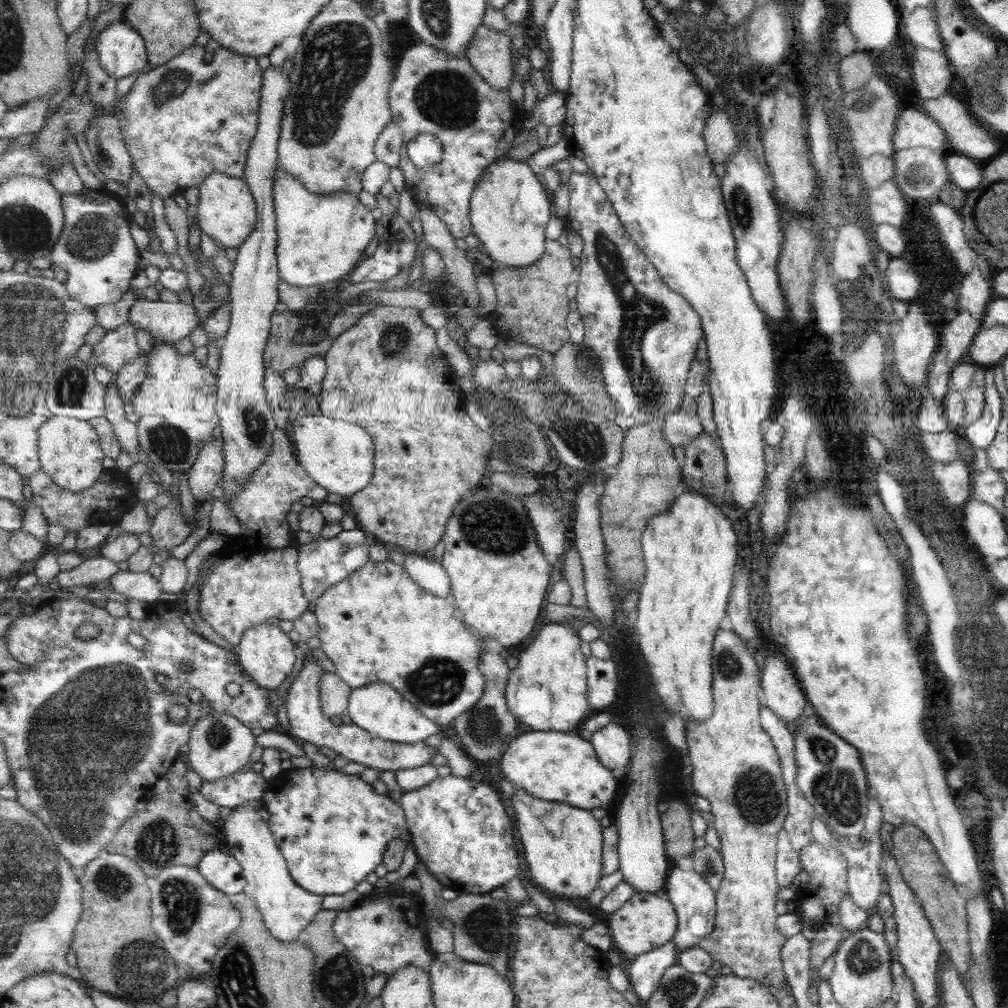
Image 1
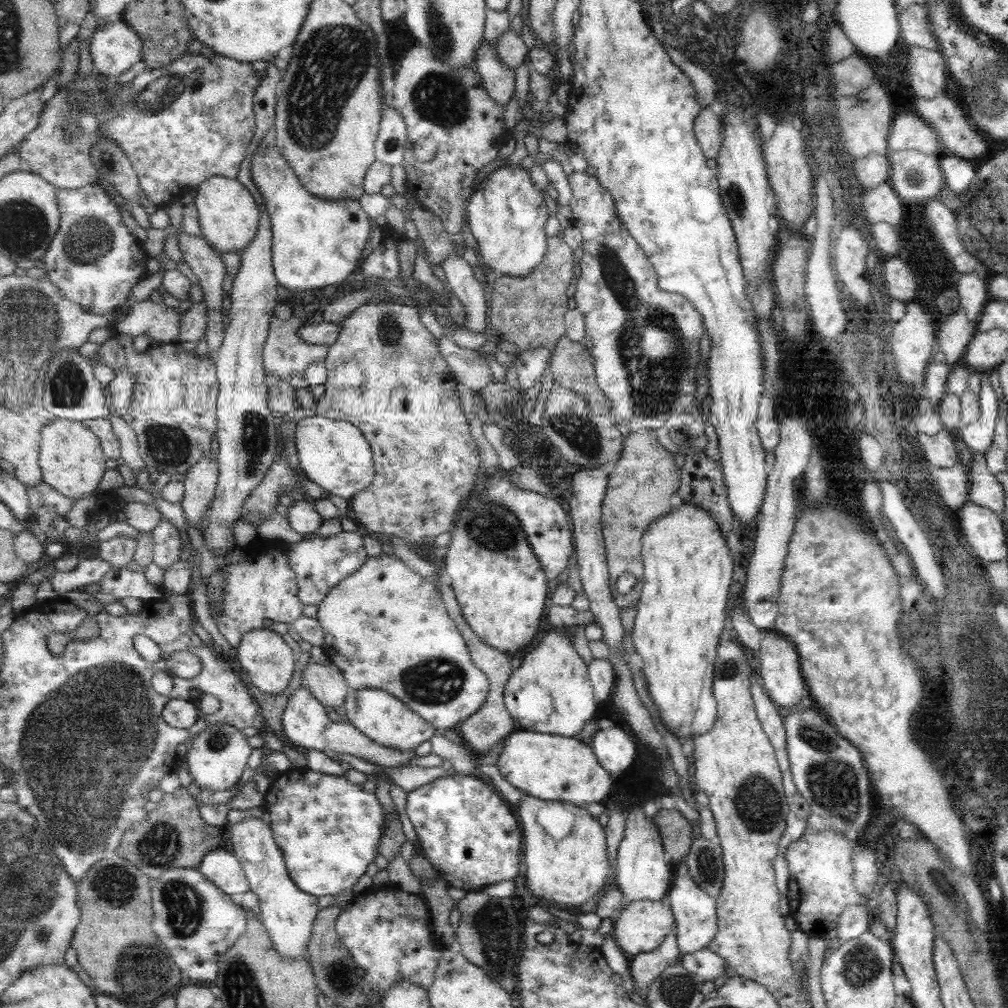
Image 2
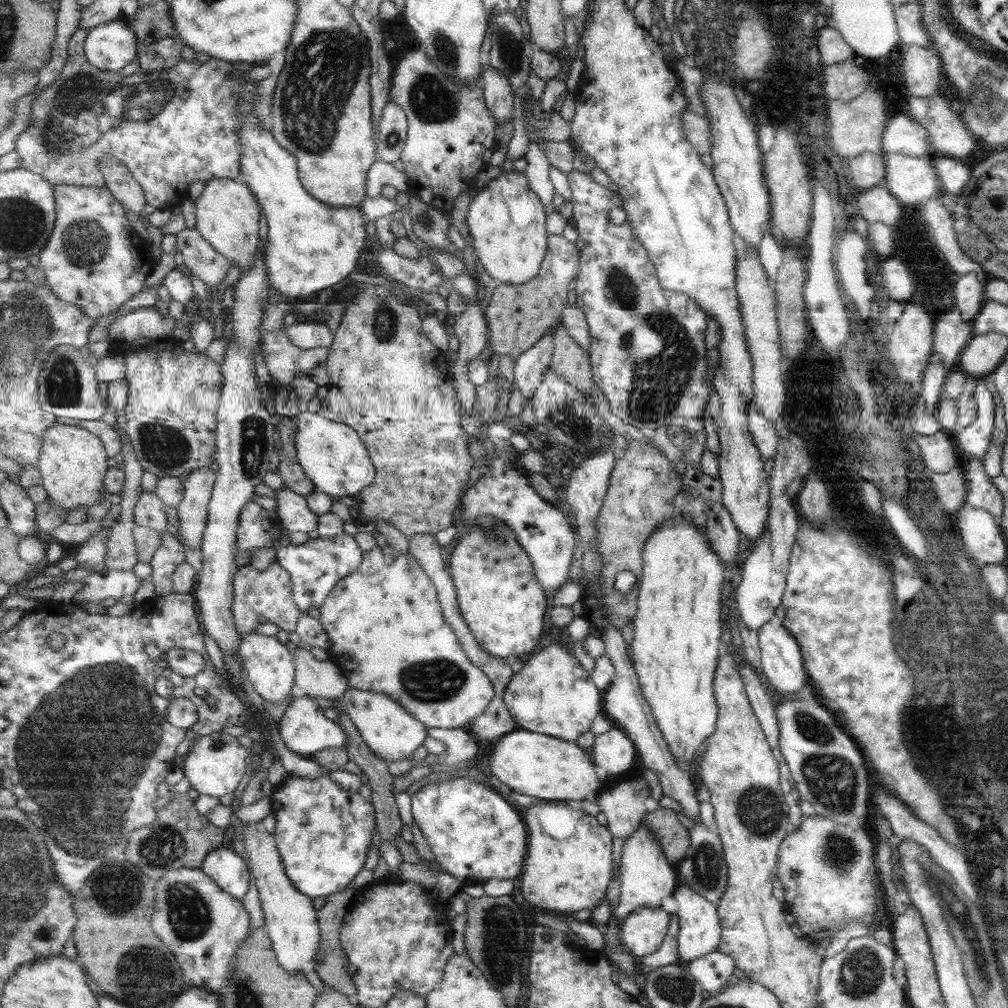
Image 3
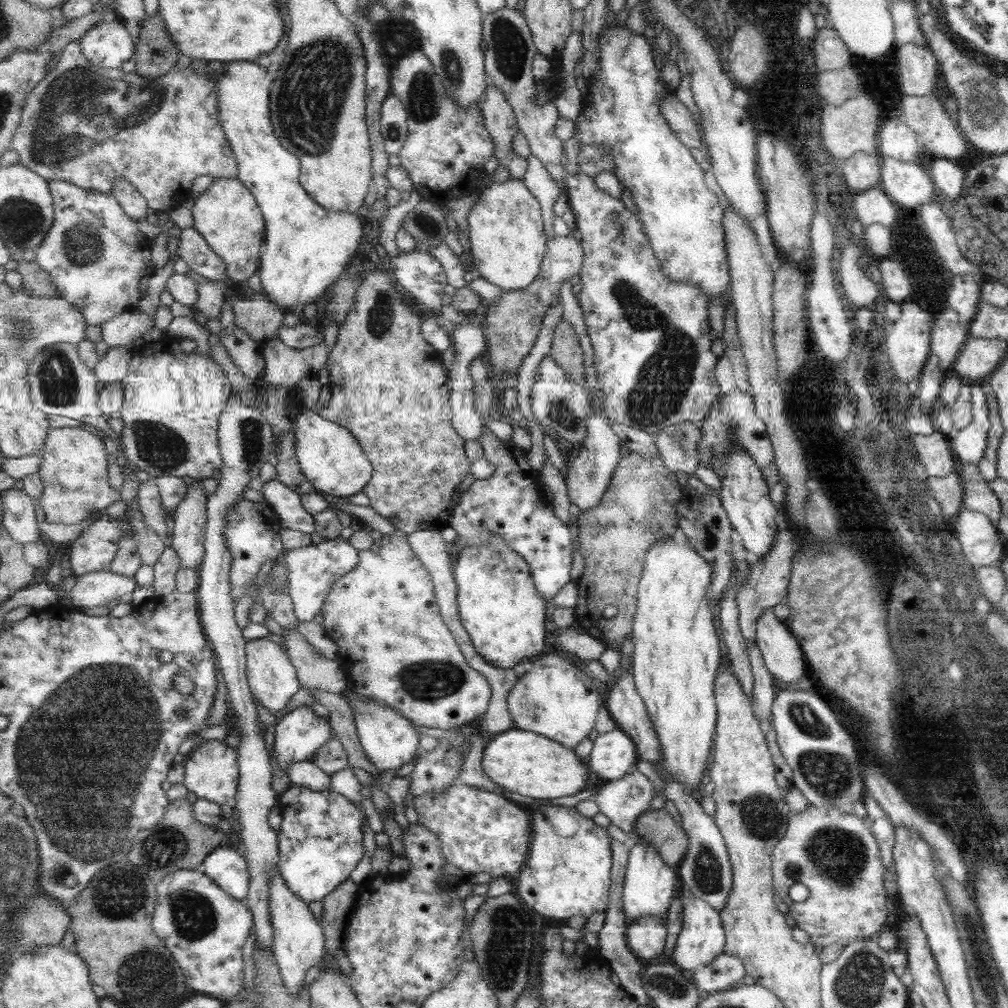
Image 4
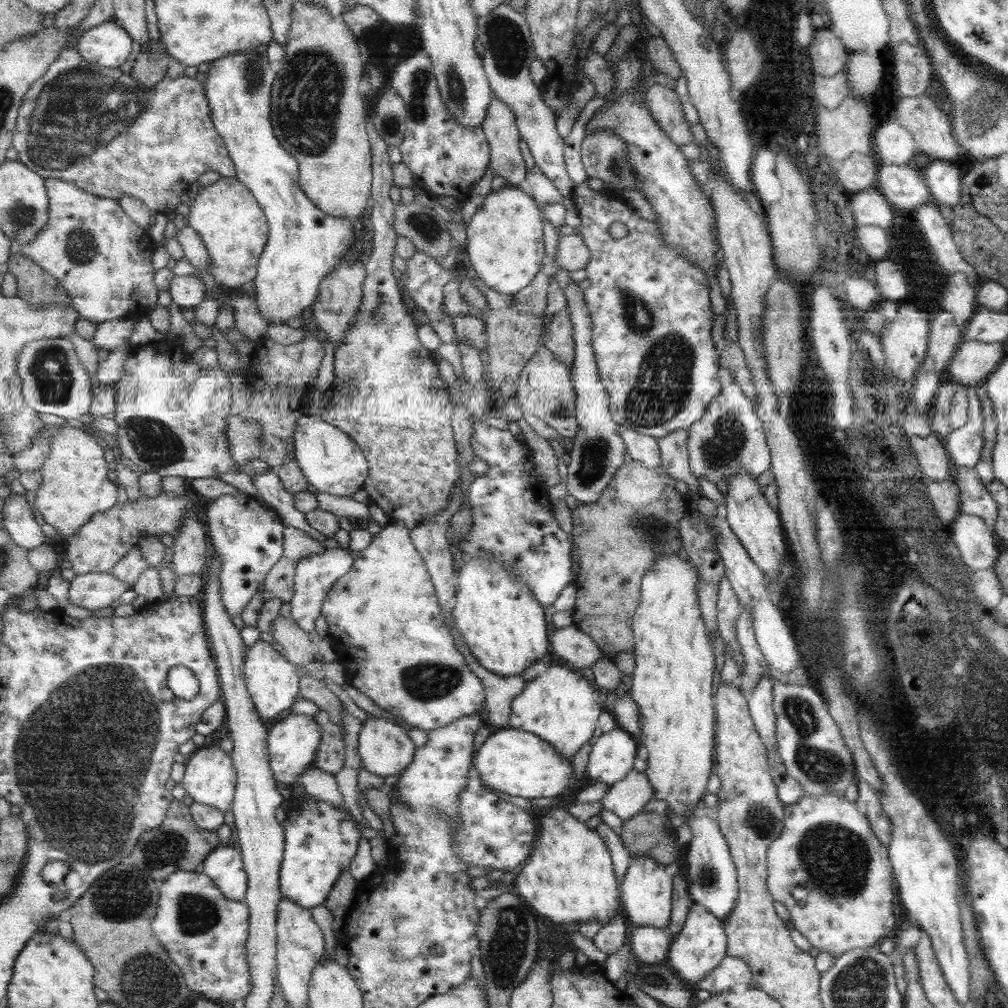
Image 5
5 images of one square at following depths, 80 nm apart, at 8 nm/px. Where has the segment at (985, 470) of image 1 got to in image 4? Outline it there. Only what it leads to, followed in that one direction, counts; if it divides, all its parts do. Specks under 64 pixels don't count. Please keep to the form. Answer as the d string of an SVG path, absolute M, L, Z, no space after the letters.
M962 463L956 466L955 474L959 477L962 489L962 506L973 512L987 516L995 524L1000 515L1000 504L993 491L979 472L976 464Z

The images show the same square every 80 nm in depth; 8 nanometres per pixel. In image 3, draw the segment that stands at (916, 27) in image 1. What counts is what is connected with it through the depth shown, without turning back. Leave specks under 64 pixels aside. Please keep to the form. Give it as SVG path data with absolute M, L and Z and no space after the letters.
M917 2L894 5L892 13L902 45L908 44L929 48L929 39L920 20L920 6Z

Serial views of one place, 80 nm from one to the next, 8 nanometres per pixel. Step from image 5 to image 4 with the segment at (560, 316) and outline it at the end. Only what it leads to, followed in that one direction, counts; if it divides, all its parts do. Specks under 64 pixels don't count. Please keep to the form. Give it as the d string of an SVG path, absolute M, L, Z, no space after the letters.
M563 317L556 329L550 358L563 368L567 376L571 377L579 386L585 384L585 360L583 360L583 347L575 334L575 329L569 321Z

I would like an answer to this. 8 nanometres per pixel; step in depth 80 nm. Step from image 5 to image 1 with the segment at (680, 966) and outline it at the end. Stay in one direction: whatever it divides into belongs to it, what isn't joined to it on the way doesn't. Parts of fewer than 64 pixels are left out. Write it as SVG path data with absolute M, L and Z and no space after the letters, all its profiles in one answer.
M675 861L664 893L671 899L678 913L679 928L673 938L674 944L681 952L697 947L699 941L707 938L714 928L714 919L717 914L717 900L711 891L711 886L707 885L707 879L695 870L685 868L680 861Z

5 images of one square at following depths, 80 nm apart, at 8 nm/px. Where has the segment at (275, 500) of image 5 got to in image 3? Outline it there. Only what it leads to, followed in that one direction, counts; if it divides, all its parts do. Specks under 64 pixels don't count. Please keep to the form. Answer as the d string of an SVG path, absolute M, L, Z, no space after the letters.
M284 486L277 491L277 514L285 528L293 532L308 532L315 535L319 526L319 515L309 506L308 500Z

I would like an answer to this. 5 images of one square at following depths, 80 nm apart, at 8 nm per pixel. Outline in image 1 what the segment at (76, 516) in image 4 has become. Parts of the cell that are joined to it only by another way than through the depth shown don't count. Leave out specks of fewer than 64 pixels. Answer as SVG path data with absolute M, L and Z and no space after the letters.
M53 415L41 425L39 434L42 470L59 486L81 492L94 486L99 477L107 472L103 468L106 452L102 449L98 432L90 421Z

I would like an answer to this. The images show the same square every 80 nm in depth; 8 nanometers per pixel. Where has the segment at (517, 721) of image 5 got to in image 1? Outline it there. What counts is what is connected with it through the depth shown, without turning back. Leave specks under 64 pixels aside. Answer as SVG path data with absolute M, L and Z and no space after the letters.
M571 622L549 623L538 632L529 646L518 655L518 664L511 671L506 697L510 711L521 723L523 729L533 731L578 732L581 722L594 714L588 690L587 658L581 648L579 630L571 628Z

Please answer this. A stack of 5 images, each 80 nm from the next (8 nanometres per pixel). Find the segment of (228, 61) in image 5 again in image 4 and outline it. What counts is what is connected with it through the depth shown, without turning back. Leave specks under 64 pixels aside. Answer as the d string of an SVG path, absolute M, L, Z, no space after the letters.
M254 60L229 61L226 71L218 78L218 104L221 104L221 121L227 132L236 159L237 179L250 188L262 208L266 220L265 241L262 245L260 271L262 288L269 300L276 302L287 312L294 312L304 304L317 303L325 290L345 275L351 258L363 240L363 216L355 212L337 212L323 208L300 183L301 162L279 142L271 122L270 94L274 80L265 67Z

